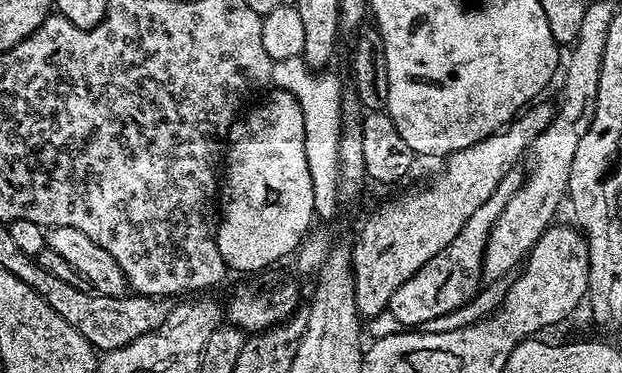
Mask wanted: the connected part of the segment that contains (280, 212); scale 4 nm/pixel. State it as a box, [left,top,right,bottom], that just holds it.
[217,89,315,267]

